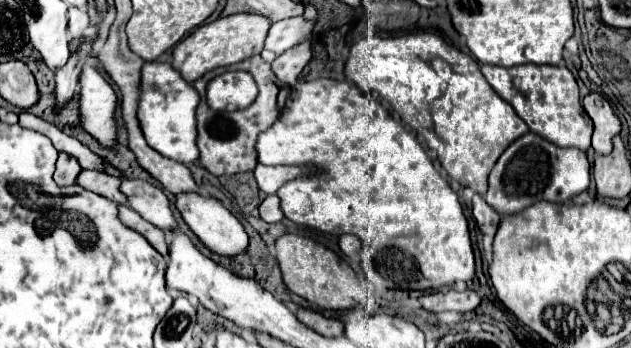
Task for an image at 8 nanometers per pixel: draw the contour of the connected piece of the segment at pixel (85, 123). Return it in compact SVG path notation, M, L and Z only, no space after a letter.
M84 66L80 80L80 126L104 148L116 148L116 112L118 98L110 82L94 68Z

